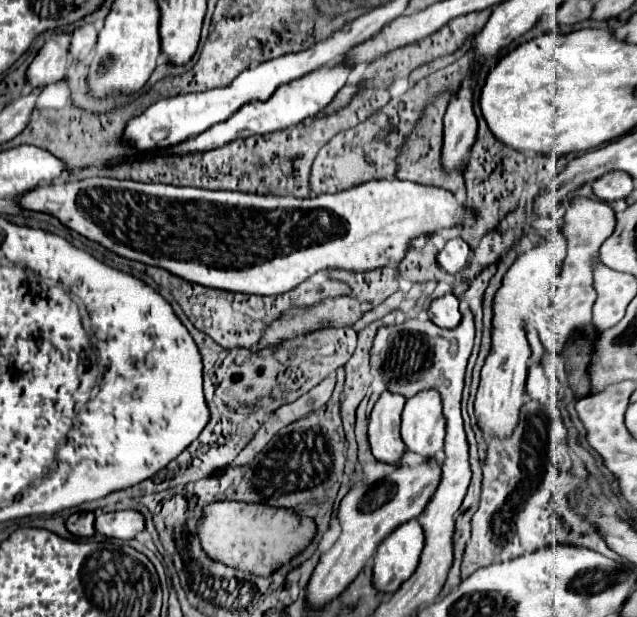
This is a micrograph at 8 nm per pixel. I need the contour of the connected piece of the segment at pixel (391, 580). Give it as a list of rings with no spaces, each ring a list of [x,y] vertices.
[[[417,520],[395,528],[377,550],[373,562],[375,586],[383,592],[395,592],[399,584],[415,572],[423,546],[425,534]]]

